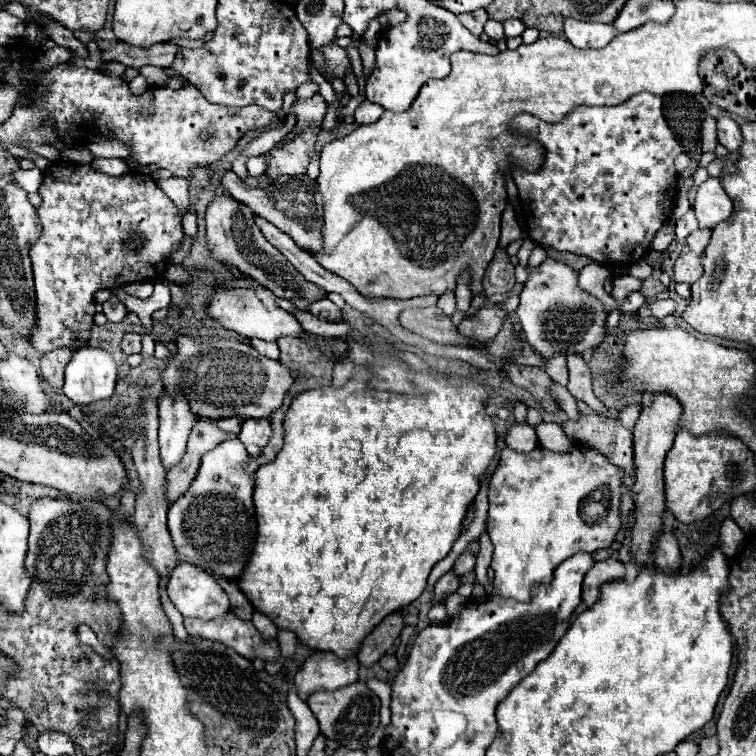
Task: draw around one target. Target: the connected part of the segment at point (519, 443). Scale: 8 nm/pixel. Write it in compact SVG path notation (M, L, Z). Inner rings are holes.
M513 424L505 436L505 442L509 448L513 450L521 450L521 452L531 452L539 446L537 442L537 434L531 426L521 426L521 424Z

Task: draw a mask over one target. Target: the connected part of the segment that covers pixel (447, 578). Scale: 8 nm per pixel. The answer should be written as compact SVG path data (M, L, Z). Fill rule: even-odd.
M447 572L437 584L434 586L434 595L437 598L443 598L443 596L449 596L451 592L455 592L459 586L459 578L453 574L453 572Z

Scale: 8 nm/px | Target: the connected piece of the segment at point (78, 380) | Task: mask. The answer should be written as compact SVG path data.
M81 346L81 350L73 352L73 358L65 368L63 392L75 404L89 404L109 398L115 392L115 382L115 358L103 348Z

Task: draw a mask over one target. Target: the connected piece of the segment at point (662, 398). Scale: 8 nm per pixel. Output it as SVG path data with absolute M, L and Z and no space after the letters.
M661 392L651 396L651 404L641 410L641 416L633 430L633 446L635 446L635 484L631 488L635 500L635 528L633 528L633 544L631 552L635 554L635 562L639 566L649 564L649 554L653 550L655 538L661 530L661 516L665 512L665 482L663 482L663 462L667 452L673 446L679 420L681 420L681 402L673 398L673 394Z

